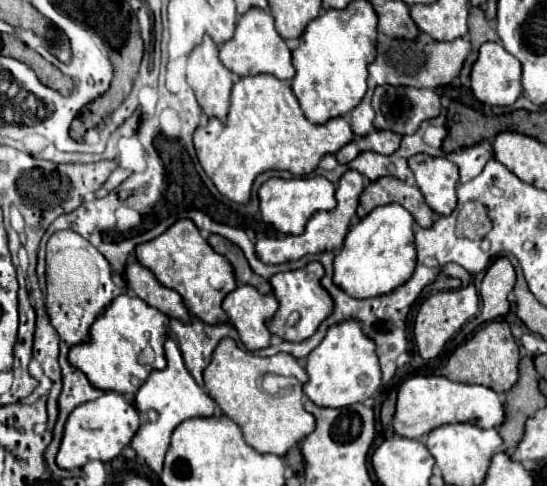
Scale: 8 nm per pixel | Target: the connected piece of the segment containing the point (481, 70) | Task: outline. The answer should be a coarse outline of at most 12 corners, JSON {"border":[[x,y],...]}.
{"border":[[485,42],[471,70],[475,98],[511,106],[521,64]]}

